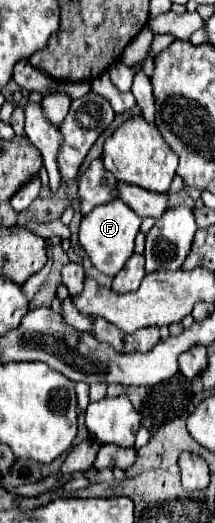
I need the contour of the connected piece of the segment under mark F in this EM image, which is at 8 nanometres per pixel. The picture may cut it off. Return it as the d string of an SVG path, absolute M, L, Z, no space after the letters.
M112 199L104 205L94 207L92 213L82 217L80 223L80 245L84 247L84 251L88 253L92 265L104 273L114 277L126 263L126 259L134 253L134 239L140 231L140 223L142 219L120 199Z

